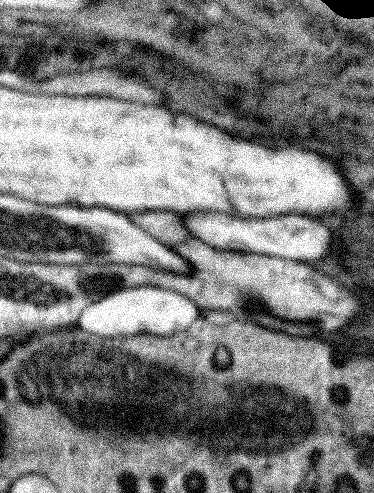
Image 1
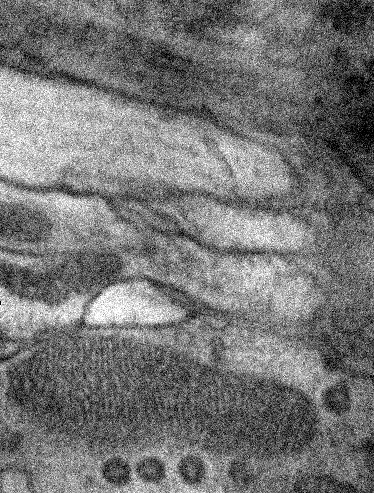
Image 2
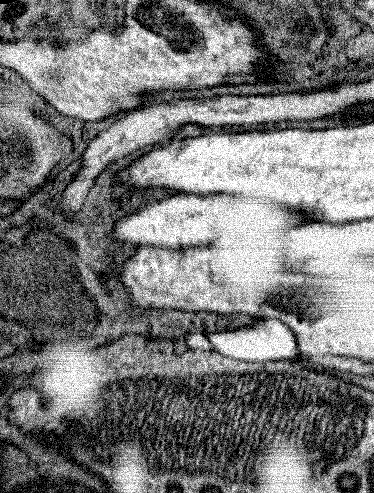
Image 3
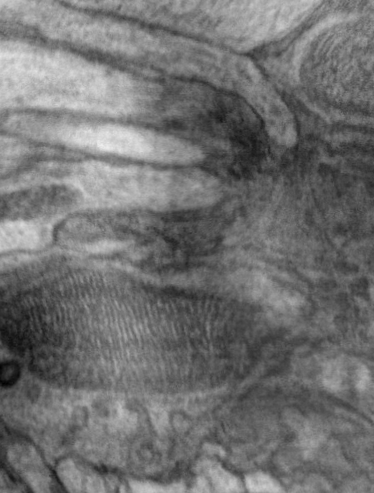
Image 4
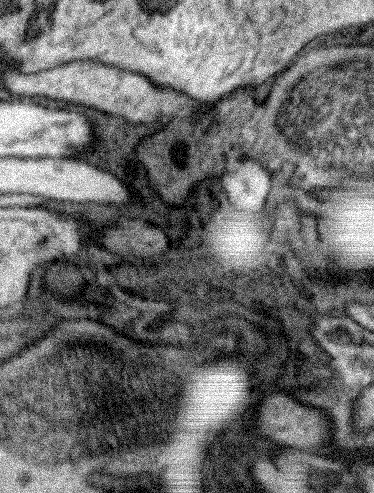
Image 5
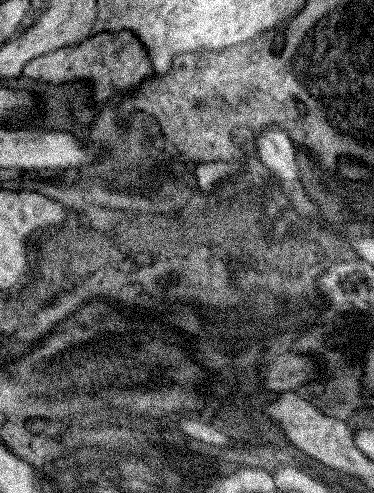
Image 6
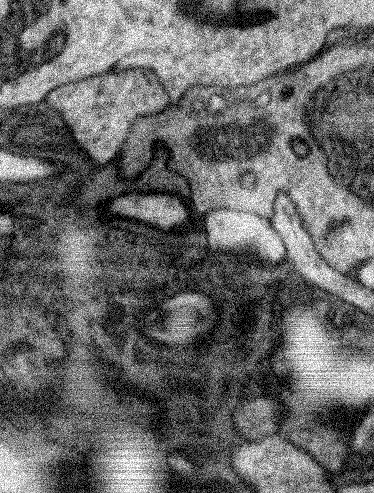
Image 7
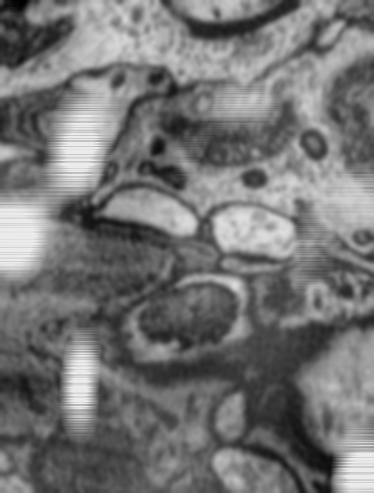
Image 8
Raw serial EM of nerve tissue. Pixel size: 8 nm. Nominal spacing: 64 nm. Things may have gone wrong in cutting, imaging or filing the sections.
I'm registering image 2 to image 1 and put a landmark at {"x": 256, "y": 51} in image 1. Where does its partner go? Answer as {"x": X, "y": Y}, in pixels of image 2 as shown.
{"x": 263, "y": 35}

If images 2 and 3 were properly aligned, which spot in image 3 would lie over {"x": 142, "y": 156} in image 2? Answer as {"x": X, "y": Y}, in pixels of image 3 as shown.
{"x": 239, "y": 173}

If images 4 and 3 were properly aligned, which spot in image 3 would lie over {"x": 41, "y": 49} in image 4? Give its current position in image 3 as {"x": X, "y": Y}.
{"x": 315, "y": 138}

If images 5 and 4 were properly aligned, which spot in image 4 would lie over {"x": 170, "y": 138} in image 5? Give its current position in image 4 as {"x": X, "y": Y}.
{"x": 199, "y": 93}

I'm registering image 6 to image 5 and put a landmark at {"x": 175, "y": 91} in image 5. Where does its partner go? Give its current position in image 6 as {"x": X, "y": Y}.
{"x": 177, "y": 41}

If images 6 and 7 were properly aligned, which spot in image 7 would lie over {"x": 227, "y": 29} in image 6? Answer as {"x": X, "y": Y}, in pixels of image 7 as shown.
{"x": 235, "y": 72}

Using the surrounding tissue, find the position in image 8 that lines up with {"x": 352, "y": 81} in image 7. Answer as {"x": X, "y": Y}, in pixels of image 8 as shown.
{"x": 362, "y": 62}

